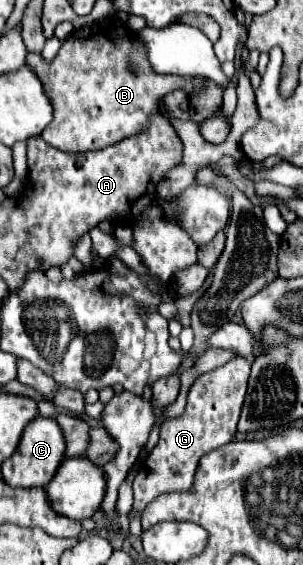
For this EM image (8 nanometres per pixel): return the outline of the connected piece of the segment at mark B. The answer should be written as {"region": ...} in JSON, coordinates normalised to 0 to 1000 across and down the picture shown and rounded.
{"region":[[[347,30],[340,37],[320,37],[300,48],[241,55],[241,62],[208,73],[208,83],[195,87],[195,94],[182,97],[175,108],[149,108],[142,97],[96,94],[89,115],[109,119],[109,126],[135,140],[149,165],[175,186],[175,214],[162,218],[162,225],[149,225],[135,242],[162,257],[175,257],[201,267],[228,267],[228,271],[340,264],[340,260],[373,257],[426,239],[472,232],[485,225],[485,207],[498,200],[518,200],[518,179],[538,168],[551,168],[578,158],[611,158],[617,165],[630,165],[670,143],[663,136],[518,133],[492,119],[492,108],[479,104],[472,87],[426,73],[426,51],[413,44],[399,44],[399,37],[386,30]]]}

